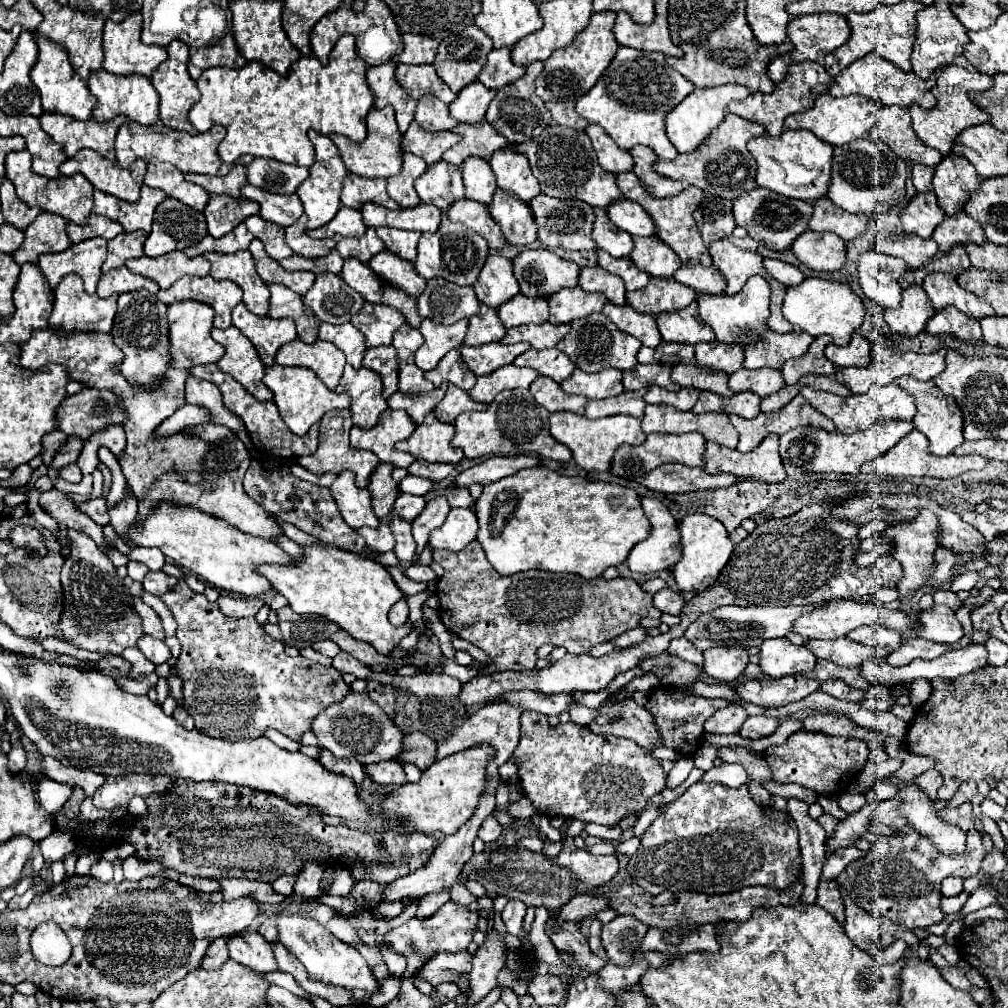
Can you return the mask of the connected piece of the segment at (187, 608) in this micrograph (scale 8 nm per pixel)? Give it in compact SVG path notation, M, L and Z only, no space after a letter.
M148 572L144 590L158 596L172 612L178 628L176 638L180 640L182 652L176 662L178 676L184 682L184 708L190 714L200 714L202 724L196 724L200 732L222 738L222 740L252 740L264 736L268 728L282 732L284 736L300 742L300 736L310 730L310 722L316 712L326 706L340 702L348 692L348 684L334 666L316 664L304 656L288 656L280 640L266 634L254 616L248 618L224 618L214 602L208 602L204 594L192 592L182 580L164 572Z

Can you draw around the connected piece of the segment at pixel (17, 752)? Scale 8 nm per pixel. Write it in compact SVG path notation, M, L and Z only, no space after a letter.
M14 742L12 750L8 754L8 770L14 776L18 776L20 772L24 772L24 768L26 768L26 752L24 752L24 748L22 748L20 742Z

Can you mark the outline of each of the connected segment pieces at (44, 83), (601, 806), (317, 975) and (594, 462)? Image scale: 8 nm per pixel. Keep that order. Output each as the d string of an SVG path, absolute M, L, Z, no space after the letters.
M36 36L36 40L38 40L40 54L38 54L36 66L30 72L30 78L36 84L36 88L40 90L42 110L44 112L54 112L54 114L64 114L64 116L70 116L74 120L90 120L92 110L96 106L96 98L86 88L86 82L70 66L68 54L64 52L64 48L56 46L54 42L48 42L46 38L40 38L40 36Z
M524 712L522 738L512 760L518 762L524 794L548 818L578 818L610 828L628 816L642 814L650 798L666 788L666 772L658 760L632 740L598 736L572 722L548 728L548 718L540 712Z
M280 916L280 942L286 946L290 954L294 954L304 968L308 970L312 980L320 980L326 984L336 986L348 986L348 988L362 988L368 992L378 992L376 978L372 970L368 968L366 960L360 956L360 952L338 940L334 934L330 934L322 924L306 920L306 918L292 918L292 916Z
M572 412L550 414L550 434L572 450L572 456L580 468L596 470L596 472L610 470L612 456L618 446L622 444L640 446L646 440L646 434L640 428L640 420L632 416L606 416L606 418L590 420L586 416L576 416Z

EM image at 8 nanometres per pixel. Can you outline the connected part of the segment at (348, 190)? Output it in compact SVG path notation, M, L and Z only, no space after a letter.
M348 174L342 184L342 204L348 208L360 210L368 202L380 204L390 210L398 208L398 204L386 192L386 180L380 180L380 178L372 180L372 178Z

